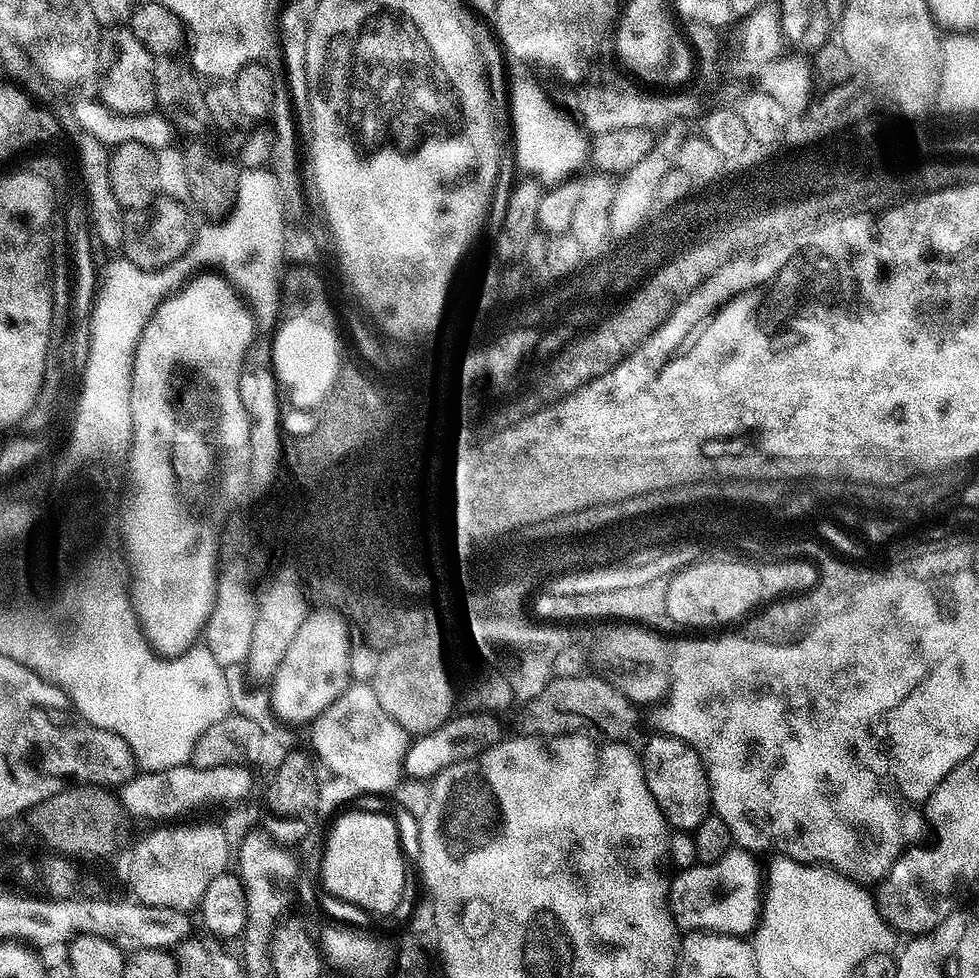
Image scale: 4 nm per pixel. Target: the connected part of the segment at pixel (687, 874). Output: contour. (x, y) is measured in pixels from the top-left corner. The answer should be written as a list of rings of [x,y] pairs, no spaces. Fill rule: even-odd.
[[[733,846],[714,862],[697,862],[692,868],[679,869],[668,886],[668,905],[677,929],[685,933],[721,932],[727,936],[747,937],[755,929],[760,914],[756,860],[753,853]]]

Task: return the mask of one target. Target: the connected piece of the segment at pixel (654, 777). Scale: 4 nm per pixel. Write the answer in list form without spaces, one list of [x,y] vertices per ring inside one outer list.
[[[656,734],[656,737],[645,746],[644,752],[642,748],[642,763],[646,786],[650,786],[650,794],[654,794],[654,802],[658,802],[665,820],[673,829],[695,830],[710,815],[712,791],[708,785],[708,775],[704,769],[704,763],[700,755],[689,744],[682,742],[679,736]]]

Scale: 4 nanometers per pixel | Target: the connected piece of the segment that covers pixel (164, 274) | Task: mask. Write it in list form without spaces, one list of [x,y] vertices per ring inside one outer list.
[[[117,258],[99,273],[95,291],[99,314],[95,315],[95,323],[89,326],[93,329],[92,364],[88,364],[88,384],[84,384],[80,416],[76,416],[76,444],[88,444],[92,452],[102,452],[106,456],[127,453],[132,447],[132,360],[138,354],[145,324],[153,319],[160,301],[181,283],[178,269],[173,266],[151,272],[134,266],[134,262]]]

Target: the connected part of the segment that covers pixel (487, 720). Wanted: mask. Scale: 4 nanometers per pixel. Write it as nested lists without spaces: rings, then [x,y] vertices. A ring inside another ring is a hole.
[[[483,710],[465,712],[466,714],[453,715],[438,729],[428,734],[417,735],[407,748],[402,765],[403,773],[418,780],[430,780],[448,765],[457,764],[460,760],[478,756],[486,749],[499,744],[506,732],[502,728],[500,719],[495,713]]]

